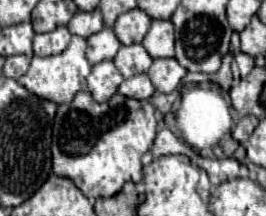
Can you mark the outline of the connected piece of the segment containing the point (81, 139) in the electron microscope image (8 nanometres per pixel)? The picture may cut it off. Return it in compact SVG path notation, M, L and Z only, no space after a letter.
M89 91L77 93L77 97L67 103L59 105L55 123L53 123L53 171L59 177L69 177L83 193L85 197L113 197L121 191L121 187L127 181L139 183L143 179L141 169L141 157L149 151L157 135L157 121L155 121L155 107L149 101L129 99L121 93L115 93L107 103L97 103Z

